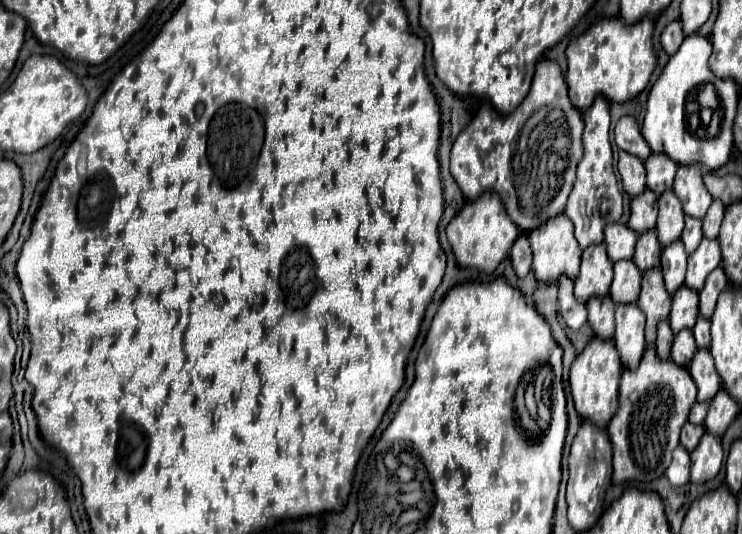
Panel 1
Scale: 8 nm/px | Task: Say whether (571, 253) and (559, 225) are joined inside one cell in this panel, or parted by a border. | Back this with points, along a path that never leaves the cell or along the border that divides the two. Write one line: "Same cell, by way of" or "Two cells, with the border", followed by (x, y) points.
Same cell, by way of (572, 249)

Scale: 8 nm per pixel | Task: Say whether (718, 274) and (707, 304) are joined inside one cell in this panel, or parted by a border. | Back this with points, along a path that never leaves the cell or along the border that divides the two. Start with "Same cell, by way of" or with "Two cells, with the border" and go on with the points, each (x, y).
Same cell, by way of (710, 287)

